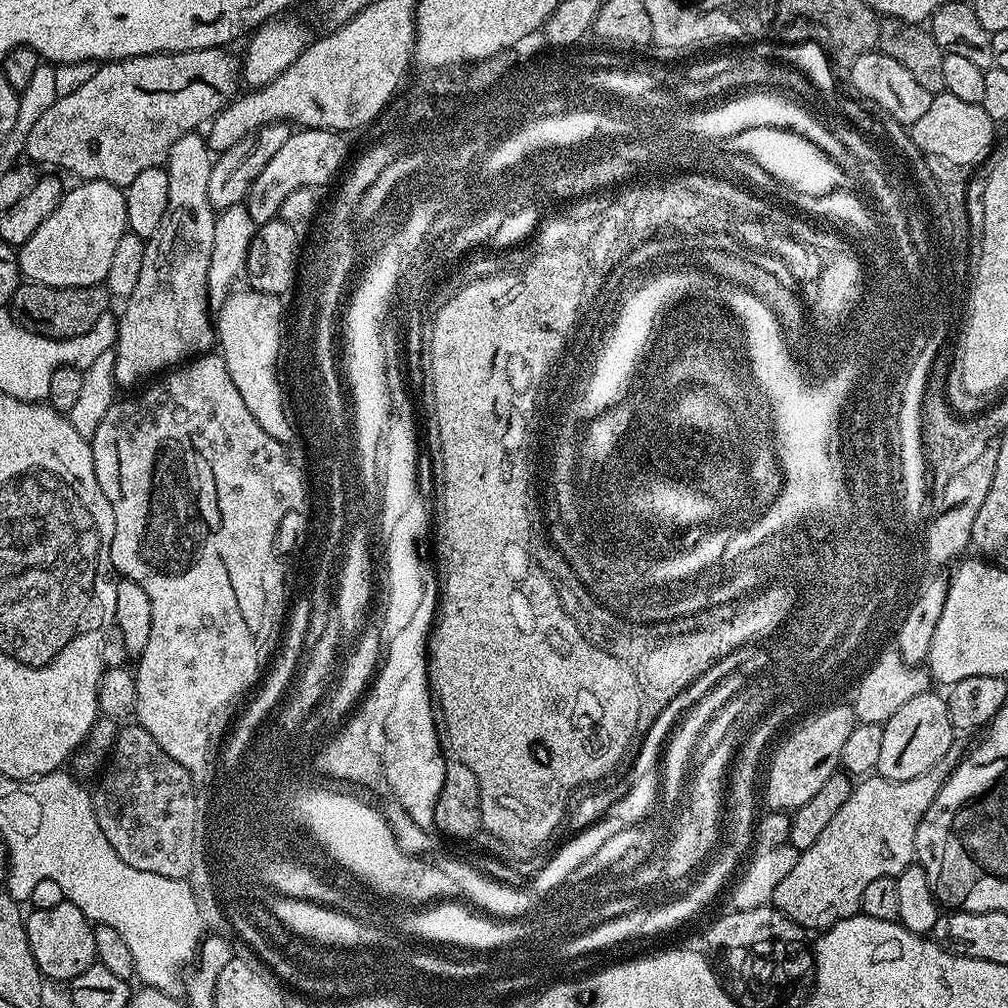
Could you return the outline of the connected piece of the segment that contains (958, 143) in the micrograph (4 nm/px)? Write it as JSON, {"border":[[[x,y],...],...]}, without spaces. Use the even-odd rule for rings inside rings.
{"border":[[[937,92],[932,97],[930,106],[922,113],[922,118],[910,126],[910,135],[914,146],[926,156],[937,156],[953,161],[971,169],[971,164],[980,164],[992,152],[992,143],[996,140],[997,121],[986,114],[980,104],[965,102],[963,98],[954,98],[949,92]]]}

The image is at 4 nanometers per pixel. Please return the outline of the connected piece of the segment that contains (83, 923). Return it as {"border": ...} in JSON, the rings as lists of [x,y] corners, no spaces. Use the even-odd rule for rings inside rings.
{"border":[[[62,903],[50,906],[50,910],[32,908],[27,913],[24,925],[30,938],[30,950],[34,954],[34,962],[38,962],[40,973],[49,981],[64,980],[71,982],[82,970],[97,963],[94,946],[94,925],[92,921],[78,910],[78,906]]]}

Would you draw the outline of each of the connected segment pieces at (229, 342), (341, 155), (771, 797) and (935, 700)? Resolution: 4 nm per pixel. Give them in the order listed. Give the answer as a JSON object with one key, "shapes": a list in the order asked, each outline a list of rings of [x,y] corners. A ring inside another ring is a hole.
{"shapes":[[[[247,286],[240,287],[237,287],[228,295],[226,302],[215,313],[214,327],[218,341],[218,352],[226,362],[226,370],[230,370],[230,378],[234,378],[234,386],[238,386],[238,394],[242,396],[242,402],[246,402],[246,410],[250,410],[250,414],[254,414],[254,418],[258,418],[258,426],[262,426],[262,430],[266,430],[266,434],[270,434],[270,438],[274,438],[281,444],[283,440],[288,440],[290,429],[288,429],[288,424],[284,424],[284,412],[280,412],[280,392],[276,392],[276,376],[272,376],[272,363],[276,360],[276,340],[280,340],[280,308],[276,308],[276,301],[278,301],[279,296],[262,294]]],[[[300,128],[293,131],[282,150],[278,150],[278,154],[274,154],[274,158],[262,166],[262,174],[258,174],[258,178],[254,178],[248,188],[246,207],[256,225],[277,219],[282,202],[286,202],[287,196],[294,190],[302,190],[302,186],[323,189],[324,184],[331,185],[341,175],[340,167],[348,156],[348,144],[344,140],[347,139],[341,133],[325,128]]],[[[844,708],[821,716],[814,725],[809,724],[796,739],[785,745],[780,755],[772,758],[773,766],[762,784],[763,803],[765,800],[769,809],[791,813],[810,802],[810,798],[814,798],[814,794],[818,794],[819,788],[826,783],[826,778],[830,778],[840,768],[842,746],[846,738],[850,738],[850,730],[855,728],[849,712]]],[[[935,690],[910,698],[910,702],[906,702],[906,706],[902,706],[902,710],[898,710],[898,714],[891,716],[883,726],[882,750],[878,753],[876,772],[887,780],[905,780],[926,774],[926,770],[937,764],[954,742],[948,701]]]]}

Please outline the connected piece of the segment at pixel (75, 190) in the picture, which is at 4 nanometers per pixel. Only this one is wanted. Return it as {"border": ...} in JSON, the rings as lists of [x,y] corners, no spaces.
{"border":[[[86,180],[76,182],[73,188],[69,187],[58,202],[54,214],[30,234],[25,244],[19,245],[20,275],[25,281],[59,288],[81,288],[82,286],[103,285],[113,261],[114,250],[125,233],[128,232],[126,218],[125,189],[114,186],[110,182],[101,180]]]}

